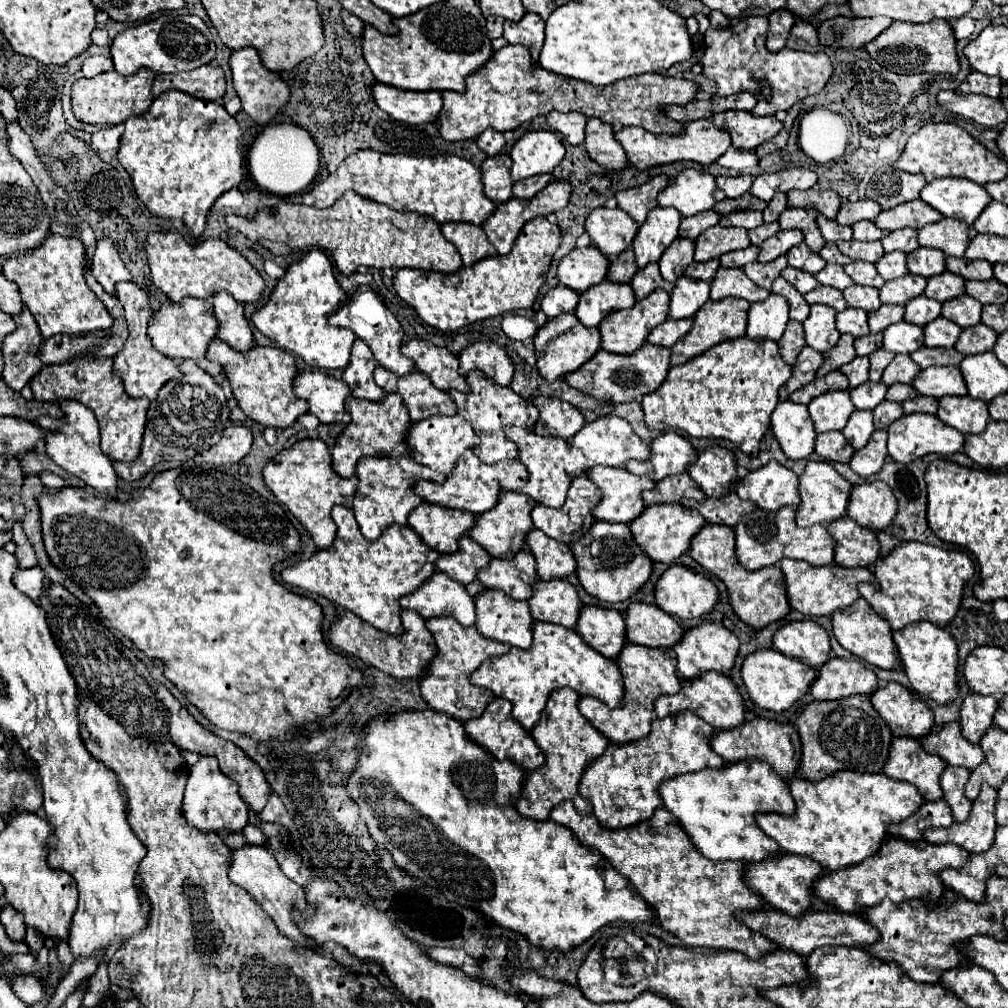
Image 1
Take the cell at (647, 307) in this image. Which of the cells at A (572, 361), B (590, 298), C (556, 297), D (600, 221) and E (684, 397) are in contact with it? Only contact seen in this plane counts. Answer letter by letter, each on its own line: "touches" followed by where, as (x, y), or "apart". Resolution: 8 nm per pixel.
A: touches (600, 337)
B: touches (617, 311)
C: apart
D: apart
E: apart

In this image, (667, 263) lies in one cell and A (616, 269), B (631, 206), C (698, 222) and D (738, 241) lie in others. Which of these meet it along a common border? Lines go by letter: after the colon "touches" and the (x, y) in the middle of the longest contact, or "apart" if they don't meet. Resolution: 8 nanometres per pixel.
A: apart
B: apart
C: touches (686, 237)
D: touches (694, 250)

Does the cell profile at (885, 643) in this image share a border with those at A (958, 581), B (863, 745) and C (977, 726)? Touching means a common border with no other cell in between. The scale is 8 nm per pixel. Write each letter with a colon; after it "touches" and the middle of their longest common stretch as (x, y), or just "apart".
A: touches (880, 615)
B: apart
C: apart

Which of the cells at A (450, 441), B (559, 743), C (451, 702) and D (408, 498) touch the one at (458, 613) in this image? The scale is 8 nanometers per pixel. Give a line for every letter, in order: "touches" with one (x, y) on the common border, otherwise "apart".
A: apart
B: apart
C: touches (453, 618)
D: apart

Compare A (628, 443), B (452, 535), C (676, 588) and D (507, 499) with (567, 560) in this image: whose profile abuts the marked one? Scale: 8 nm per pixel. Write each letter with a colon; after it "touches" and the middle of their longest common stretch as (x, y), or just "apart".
A: apart
B: apart
C: apart
D: touches (526, 536)

